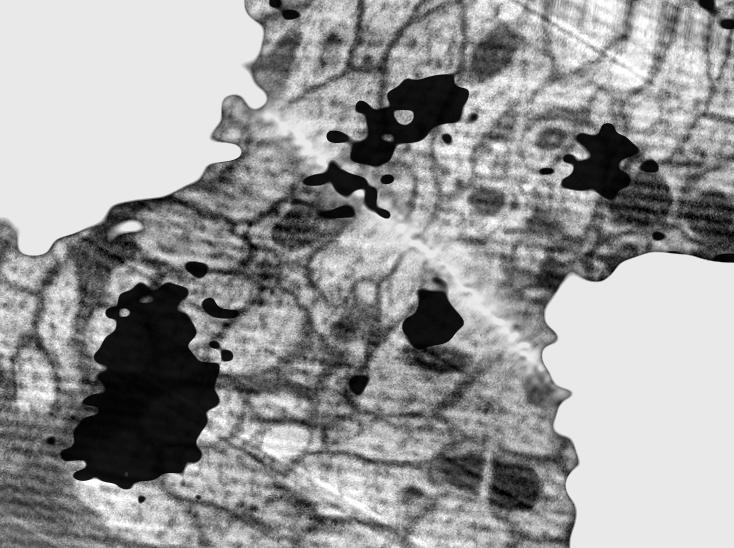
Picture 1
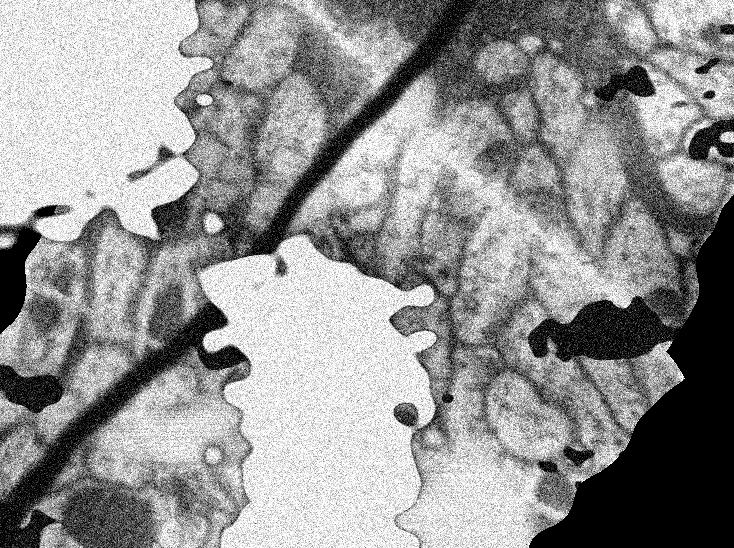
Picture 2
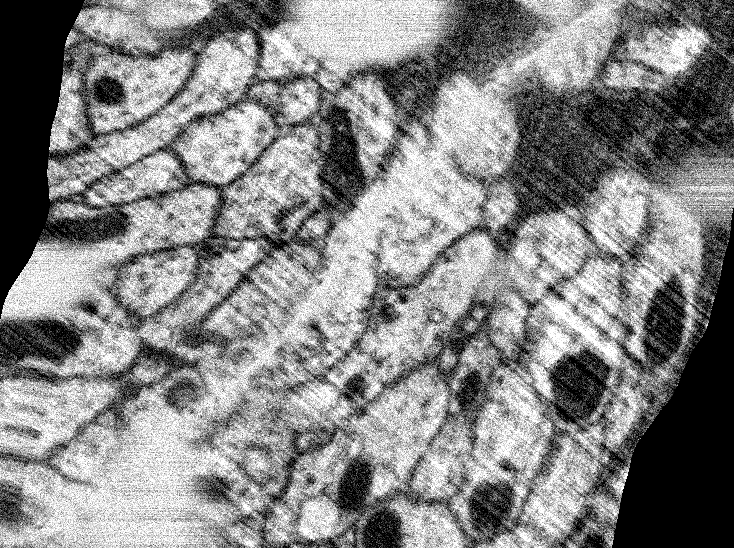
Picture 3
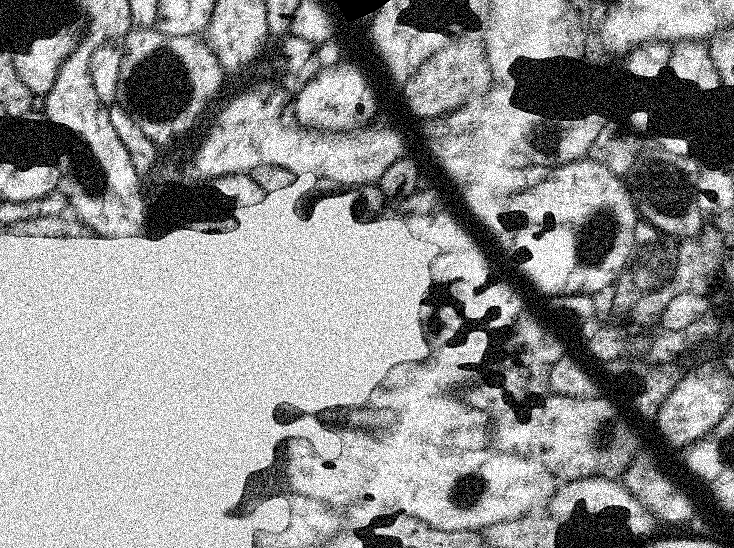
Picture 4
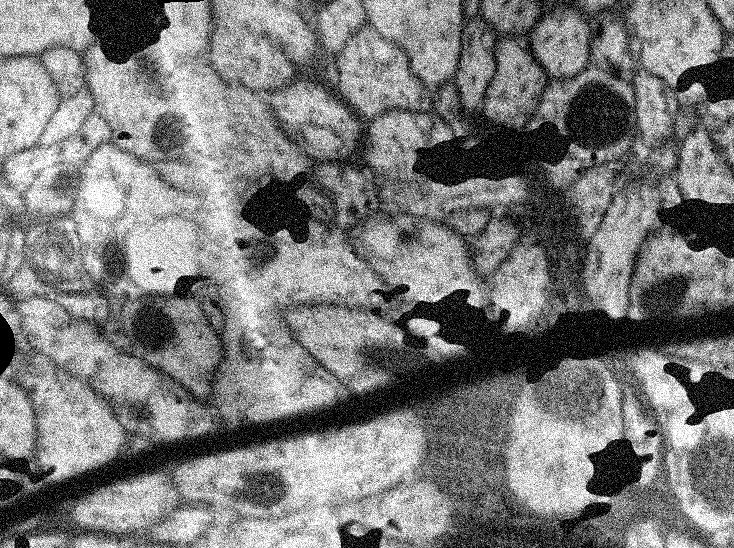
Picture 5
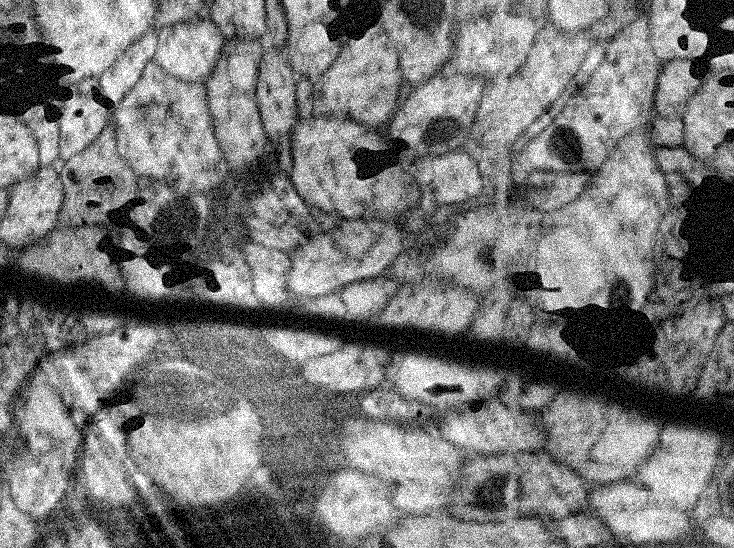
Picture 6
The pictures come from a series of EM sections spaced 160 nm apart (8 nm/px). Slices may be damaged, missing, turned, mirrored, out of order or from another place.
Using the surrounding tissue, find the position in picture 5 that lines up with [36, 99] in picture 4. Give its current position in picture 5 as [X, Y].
[714, 121]

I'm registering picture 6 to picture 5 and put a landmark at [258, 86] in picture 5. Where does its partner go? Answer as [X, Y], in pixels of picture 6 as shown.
[477, 82]

